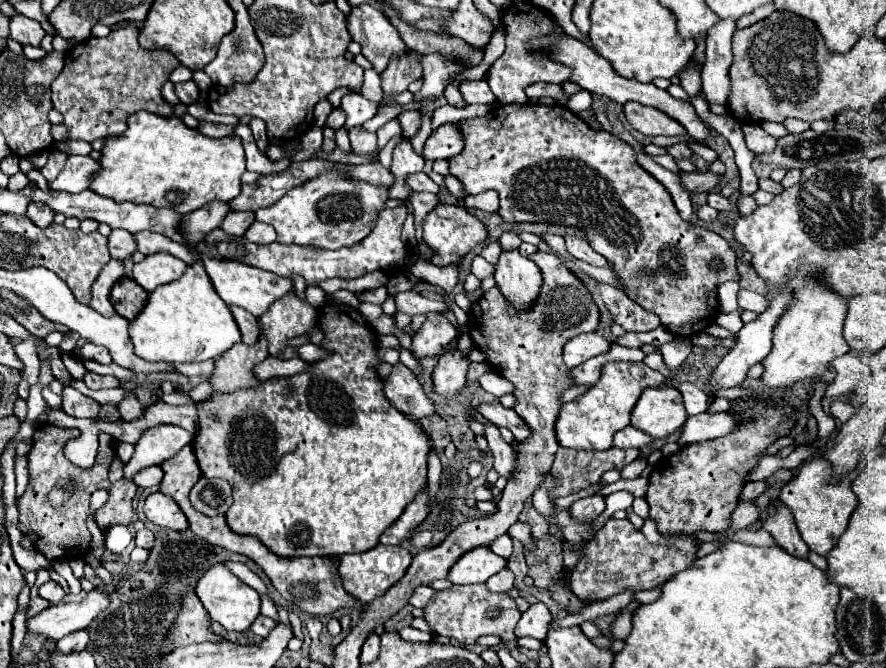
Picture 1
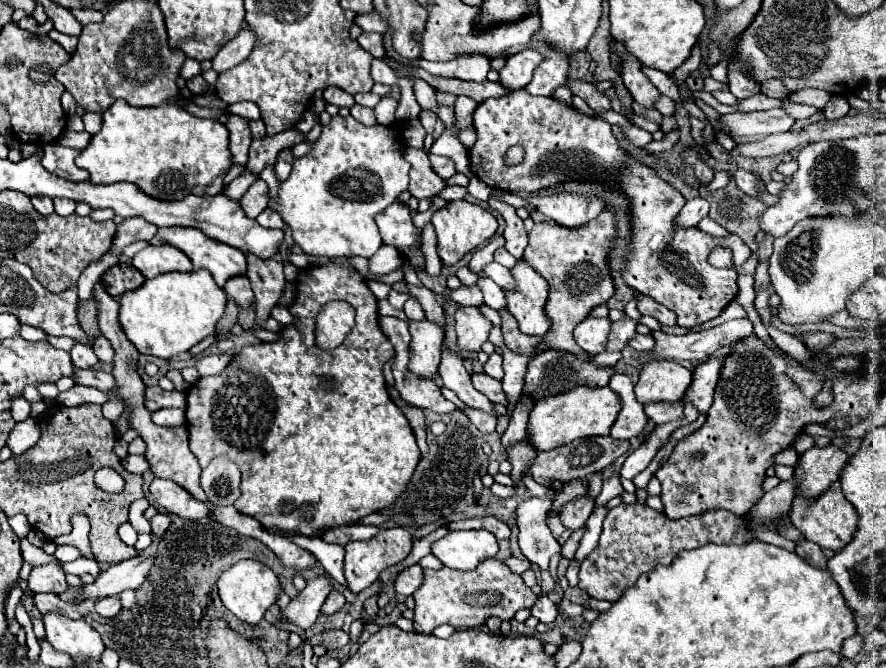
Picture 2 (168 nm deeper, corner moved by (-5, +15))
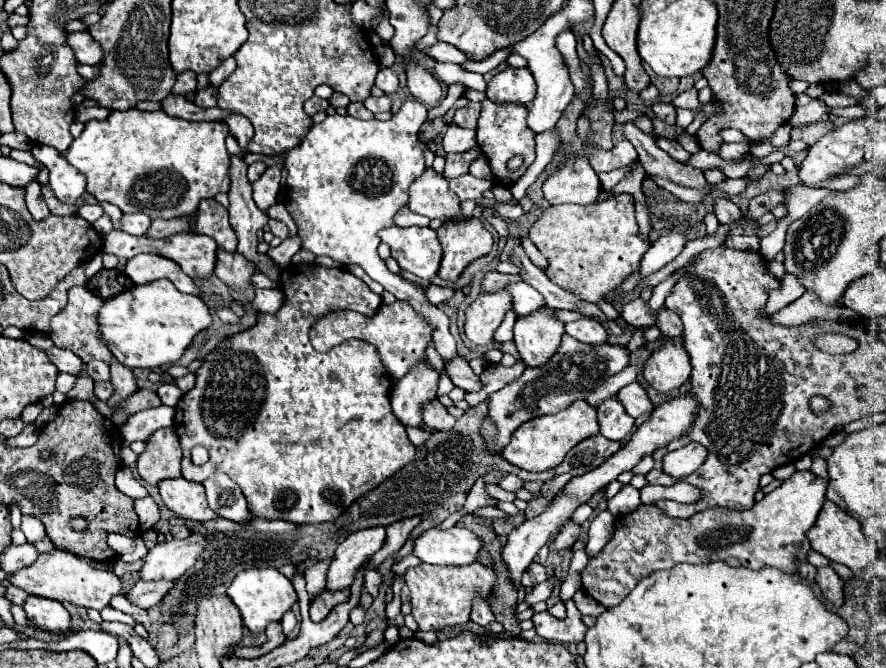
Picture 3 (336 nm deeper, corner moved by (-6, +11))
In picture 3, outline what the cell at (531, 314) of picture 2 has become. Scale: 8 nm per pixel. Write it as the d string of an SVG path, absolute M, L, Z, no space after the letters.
M546 307L518 317L514 325L514 343L528 367L546 363L558 349L564 335L564 323L556 317L556 309Z

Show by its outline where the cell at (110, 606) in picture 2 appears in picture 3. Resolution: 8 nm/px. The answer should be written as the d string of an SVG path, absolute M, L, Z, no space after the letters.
M136 581L136 585L126 593L126 599L140 609L150 609L160 603L160 599L170 591L174 583L170 581Z

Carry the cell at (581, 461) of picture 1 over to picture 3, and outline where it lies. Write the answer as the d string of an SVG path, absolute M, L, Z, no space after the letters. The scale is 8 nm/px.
M594 435L588 437L584 441L580 441L580 445L576 445L574 449L568 451L568 455L564 457L560 467L550 469L554 475L562 475L562 473L570 473L574 475L584 475L590 469L596 469L600 463L604 463L608 457L612 457L622 445L616 441L608 441L602 435Z

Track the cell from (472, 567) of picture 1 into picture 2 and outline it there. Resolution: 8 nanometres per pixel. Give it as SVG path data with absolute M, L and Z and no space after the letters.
M485 529L477 531L449 531L431 545L431 553L451 569L471 571L481 561L495 557L499 551L497 539Z

